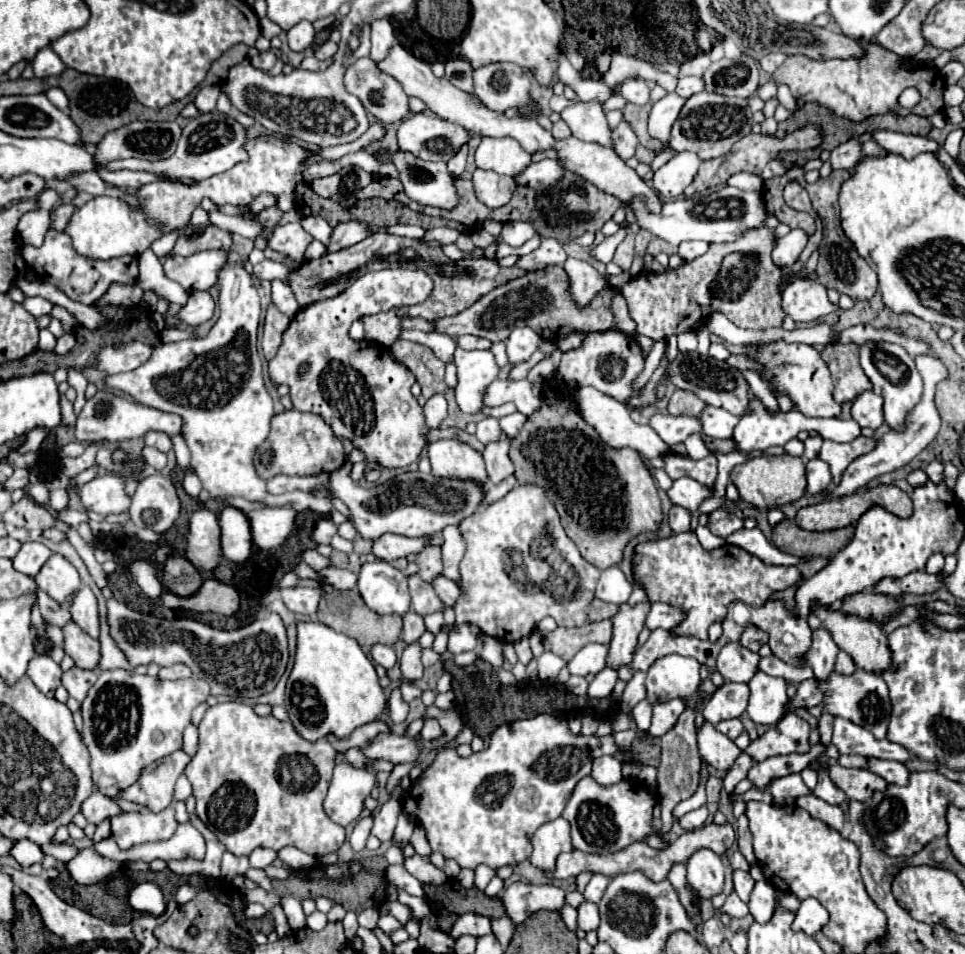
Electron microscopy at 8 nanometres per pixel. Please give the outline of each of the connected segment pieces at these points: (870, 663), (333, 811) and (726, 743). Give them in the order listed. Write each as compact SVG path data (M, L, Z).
M819 603L813 605L813 615L821 619L823 627L833 635L833 641L839 645L839 649L849 653L857 667L875 673L881 673L883 669L891 667L891 651L889 651L887 635L871 619L861 619L859 615L845 615L843 611L833 611L829 609L829 605L819 605Z
M341 761L333 769L333 779L329 785L329 793L325 797L325 813L339 825L349 825L359 819L363 811L363 801L371 795L375 785L375 775L357 769L347 761Z
M703 721L703 725L697 727L697 743L701 757L721 771L731 769L741 753L741 749L727 735L721 735L721 731L717 731L709 721Z

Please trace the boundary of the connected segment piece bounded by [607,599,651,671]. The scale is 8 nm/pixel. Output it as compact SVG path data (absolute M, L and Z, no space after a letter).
M645 599L637 605L619 605L617 615L613 615L613 639L609 643L607 667L619 671L619 667L631 667L639 633L645 625L645 617L651 609L651 601Z

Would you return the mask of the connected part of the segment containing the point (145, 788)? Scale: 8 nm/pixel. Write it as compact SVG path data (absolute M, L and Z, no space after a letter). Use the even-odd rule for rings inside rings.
M175 751L155 761L151 767L145 767L145 771L141 771L141 777L137 783L133 783L133 787L121 791L121 797L141 803L151 811L163 811L173 801L175 781L187 767L189 759L191 757L185 751Z

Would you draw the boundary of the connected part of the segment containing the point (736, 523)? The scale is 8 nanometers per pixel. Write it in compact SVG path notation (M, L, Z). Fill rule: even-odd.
M717 509L717 511L713 511L709 515L709 525L707 527L711 529L713 535L727 537L733 531L743 529L743 519L737 517L737 515L733 515L733 513L729 513L729 511L725 511L725 509Z

